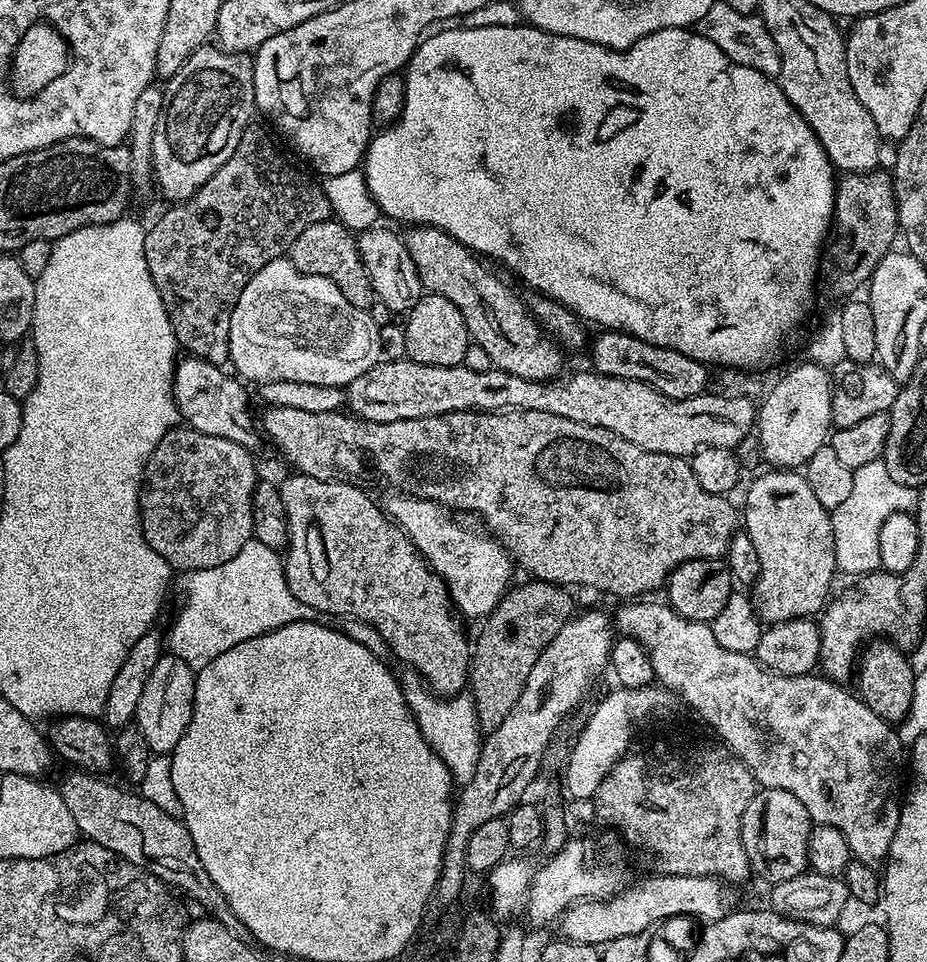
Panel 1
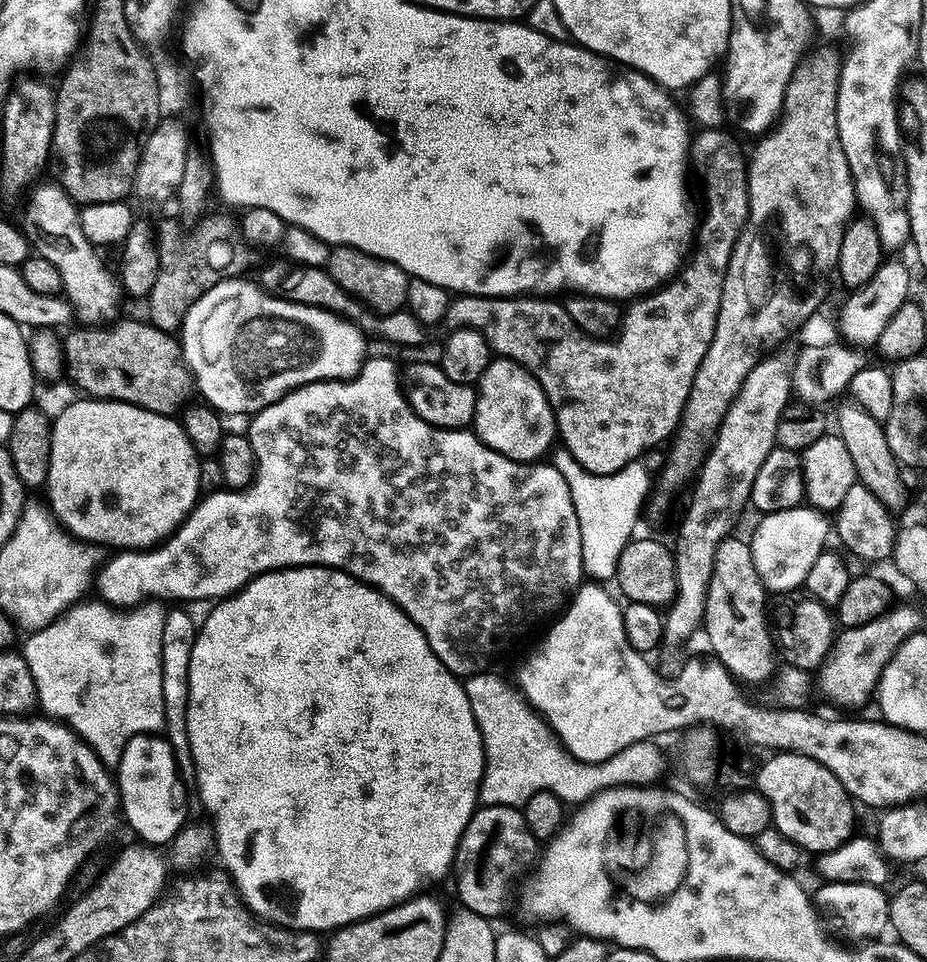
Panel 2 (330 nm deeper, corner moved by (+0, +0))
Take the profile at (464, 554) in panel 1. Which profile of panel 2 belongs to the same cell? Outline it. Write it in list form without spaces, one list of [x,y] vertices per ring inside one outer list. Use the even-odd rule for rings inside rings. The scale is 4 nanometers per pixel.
[[[374,356],[365,359],[359,374],[350,380],[319,380],[316,384],[307,384],[255,413],[251,417],[252,432],[250,431],[252,449],[256,455],[256,474],[252,477],[252,483],[243,490],[209,491],[185,518],[184,523],[159,546],[147,551],[117,551],[114,555],[116,557],[109,564],[107,561],[95,577],[95,587],[100,587],[99,599],[118,609],[127,609],[147,598],[163,602],[216,602],[239,592],[249,580],[263,572],[275,572],[277,568],[337,568],[389,596],[413,620],[418,630],[426,634],[426,642],[430,642],[430,650],[438,654],[442,666],[461,678],[489,671],[493,667],[491,664],[503,652],[510,651],[535,628],[543,629],[549,621],[559,616],[585,579],[582,534],[578,530],[578,514],[574,514],[574,498],[570,498],[570,486],[566,486],[566,478],[558,474],[551,462],[523,464],[498,454],[481,442],[475,431],[436,428],[433,424],[427,424],[408,405],[408,398],[402,391],[402,376],[398,368],[396,372],[395,362],[384,356]]]

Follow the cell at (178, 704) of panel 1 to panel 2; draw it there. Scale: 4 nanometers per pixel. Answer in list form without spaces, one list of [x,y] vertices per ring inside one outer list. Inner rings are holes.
[[[140,735],[130,738],[121,752],[121,760],[115,769],[122,820],[129,824],[145,845],[171,845],[185,827],[184,819],[190,816],[190,792],[177,768],[176,753],[163,735]]]

